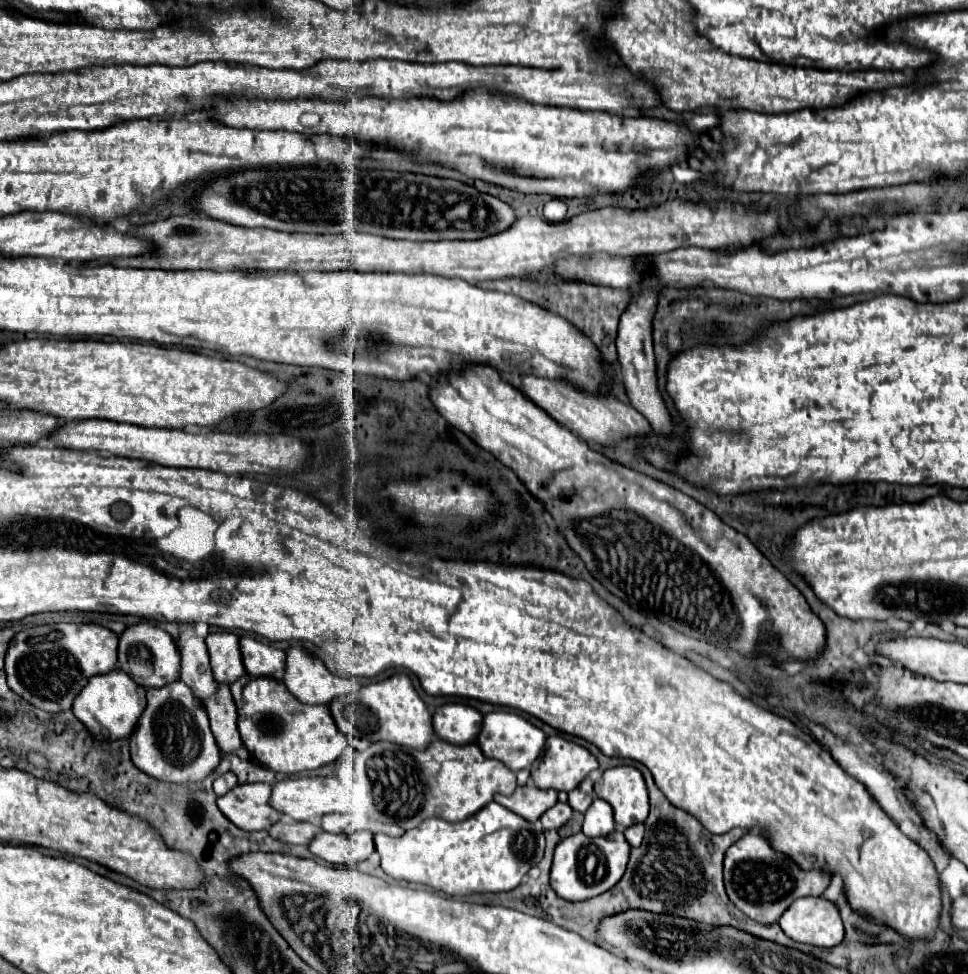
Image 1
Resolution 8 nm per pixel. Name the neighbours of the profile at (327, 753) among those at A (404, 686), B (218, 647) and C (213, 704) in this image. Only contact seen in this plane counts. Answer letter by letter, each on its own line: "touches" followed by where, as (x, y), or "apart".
A: touches (333, 717)
B: touches (237, 678)
C: touches (237, 714)

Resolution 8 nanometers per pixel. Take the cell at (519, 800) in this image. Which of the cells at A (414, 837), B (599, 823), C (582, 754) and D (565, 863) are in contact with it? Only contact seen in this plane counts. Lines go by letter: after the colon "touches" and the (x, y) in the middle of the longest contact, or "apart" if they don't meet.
A: touches (514, 812)
B: apart
C: touches (542, 787)
D: apart

